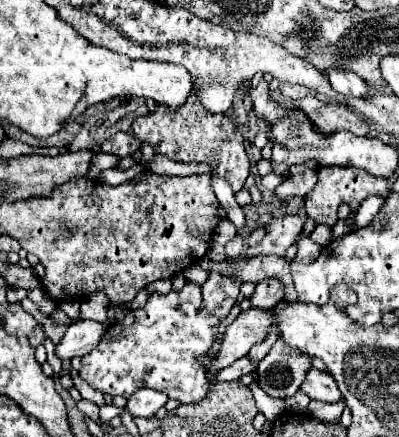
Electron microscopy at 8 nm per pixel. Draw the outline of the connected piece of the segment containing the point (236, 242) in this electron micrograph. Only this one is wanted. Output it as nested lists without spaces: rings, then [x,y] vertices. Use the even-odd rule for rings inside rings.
[[[236,235],[232,241],[228,241],[226,245],[226,255],[230,261],[236,261],[240,255],[242,255],[242,249],[244,249],[244,241],[240,235]]]

